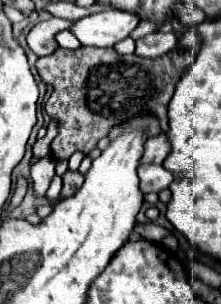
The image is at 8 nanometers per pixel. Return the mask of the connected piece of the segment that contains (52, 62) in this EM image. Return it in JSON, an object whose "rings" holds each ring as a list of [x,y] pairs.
{"rings":[[[78,47],[62,49],[40,57],[36,61],[38,75],[44,83],[54,87],[54,93],[46,101],[46,111],[50,117],[60,121],[58,137],[52,141],[52,157],[62,161],[70,159],[72,153],[80,151],[88,155],[96,143],[110,133],[114,125],[128,123],[136,115],[154,115],[160,121],[162,131],[168,129],[166,109],[174,95],[174,87],[192,63],[192,53],[182,49],[172,49],[156,59],[132,55],[118,55],[114,49],[98,47]]]}

